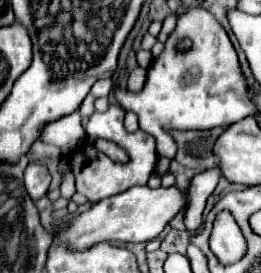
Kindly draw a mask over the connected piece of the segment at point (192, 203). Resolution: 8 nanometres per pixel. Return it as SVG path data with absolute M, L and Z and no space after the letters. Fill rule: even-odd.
M219 167L211 171L203 171L195 175L187 187L187 207L185 207L185 227L189 233L195 233L203 219L203 209L207 205L207 197L217 187L217 181L221 177Z

